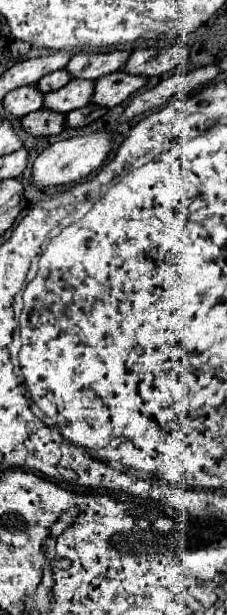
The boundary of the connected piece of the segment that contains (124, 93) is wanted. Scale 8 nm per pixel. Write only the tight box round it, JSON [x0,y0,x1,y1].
[91,72,147,108]

